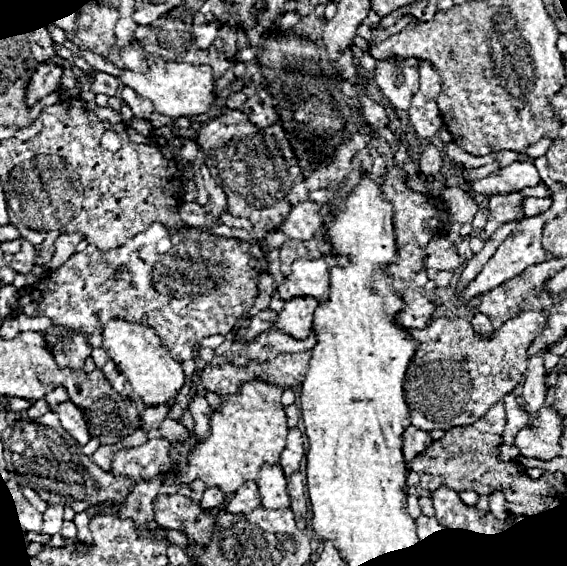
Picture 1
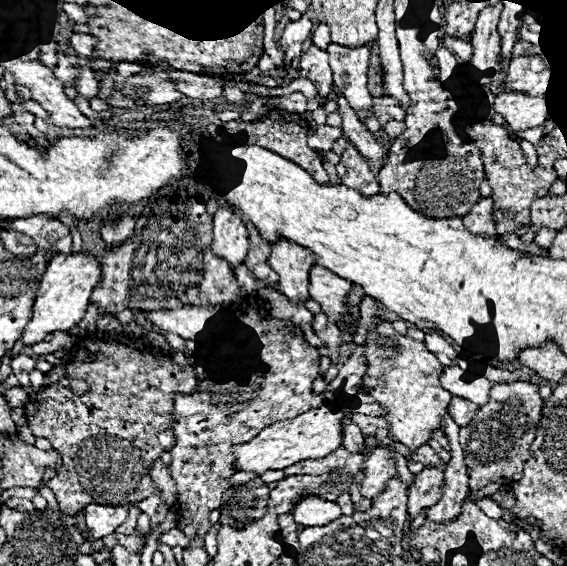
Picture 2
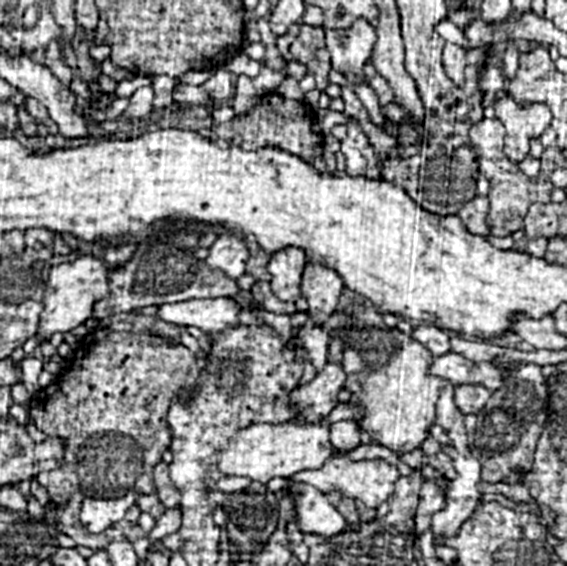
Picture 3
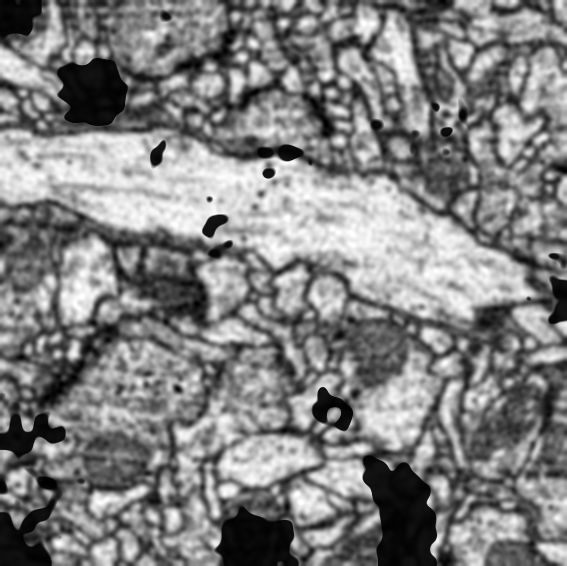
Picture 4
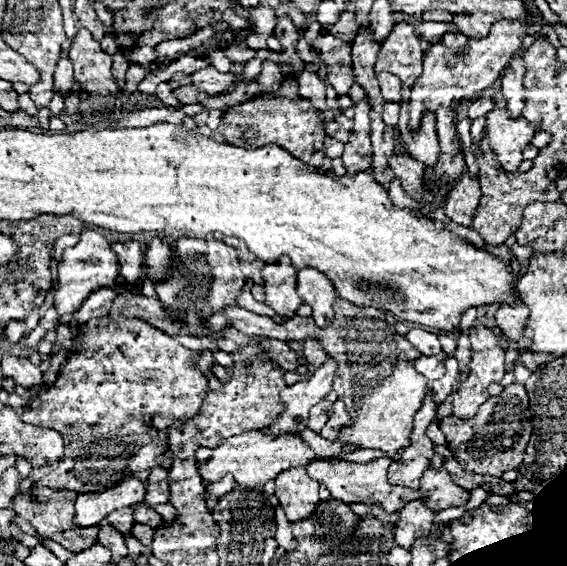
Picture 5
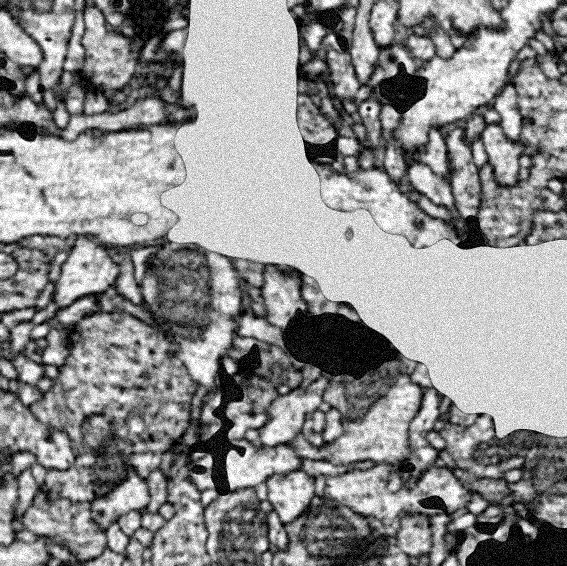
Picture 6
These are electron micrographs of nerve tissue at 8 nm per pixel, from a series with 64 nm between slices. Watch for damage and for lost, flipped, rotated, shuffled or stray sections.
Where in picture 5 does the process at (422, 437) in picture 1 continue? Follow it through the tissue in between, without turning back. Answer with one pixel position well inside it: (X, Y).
(461, 202)

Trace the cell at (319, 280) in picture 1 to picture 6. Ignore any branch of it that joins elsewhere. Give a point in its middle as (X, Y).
(284, 304)

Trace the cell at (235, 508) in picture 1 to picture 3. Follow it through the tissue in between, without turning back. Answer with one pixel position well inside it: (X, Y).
(471, 398)

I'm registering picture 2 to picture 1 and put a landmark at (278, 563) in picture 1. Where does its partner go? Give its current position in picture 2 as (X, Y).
(527, 417)

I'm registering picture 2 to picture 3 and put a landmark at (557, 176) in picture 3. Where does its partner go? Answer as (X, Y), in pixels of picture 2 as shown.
(557, 167)

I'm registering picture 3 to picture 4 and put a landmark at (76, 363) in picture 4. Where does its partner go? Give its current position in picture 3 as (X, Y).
(66, 359)

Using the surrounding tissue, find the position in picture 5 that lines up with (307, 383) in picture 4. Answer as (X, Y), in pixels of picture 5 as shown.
(309, 377)

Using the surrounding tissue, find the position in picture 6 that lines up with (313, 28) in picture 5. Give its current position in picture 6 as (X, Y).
(316, 36)

